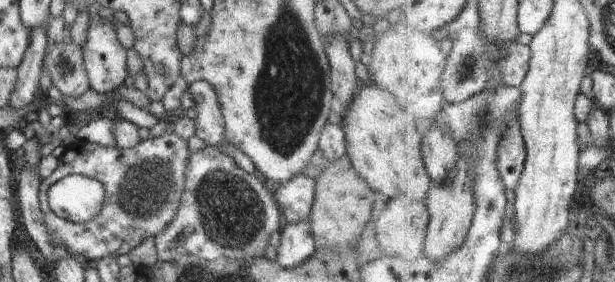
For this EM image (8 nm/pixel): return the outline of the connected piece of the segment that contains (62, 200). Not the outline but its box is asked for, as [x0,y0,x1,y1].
[48,173,106,224]

